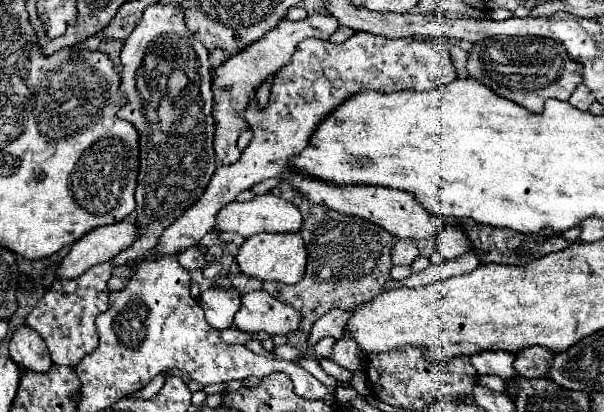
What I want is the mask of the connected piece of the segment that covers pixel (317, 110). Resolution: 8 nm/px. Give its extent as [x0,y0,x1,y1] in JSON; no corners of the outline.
[156,32,456,254]

